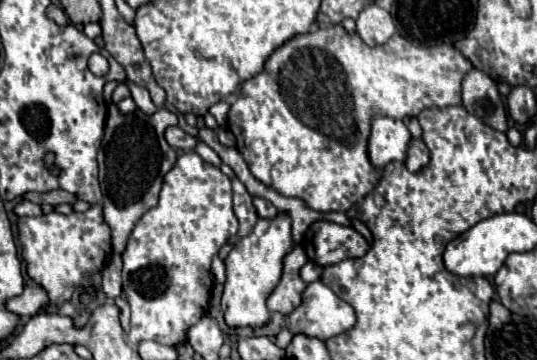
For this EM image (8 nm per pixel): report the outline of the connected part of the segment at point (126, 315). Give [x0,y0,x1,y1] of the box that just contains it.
[115,296,130,333]

